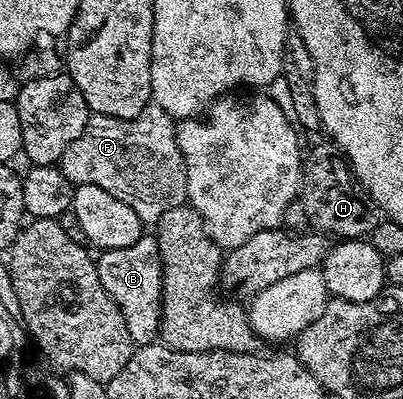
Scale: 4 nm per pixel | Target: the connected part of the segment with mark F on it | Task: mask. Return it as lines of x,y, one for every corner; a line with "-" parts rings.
149,103
142,115
134,119
89,116
82,135
60,156
58,168
75,186
93,185
110,191
126,207
134,207
145,226
155,226
170,207
178,207
188,200
186,163
178,147
176,126
174,118
155,103

